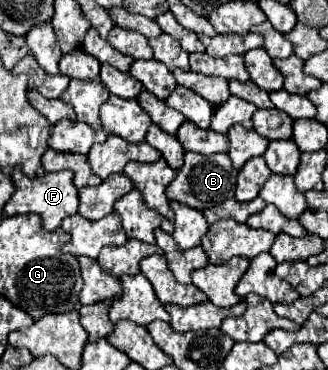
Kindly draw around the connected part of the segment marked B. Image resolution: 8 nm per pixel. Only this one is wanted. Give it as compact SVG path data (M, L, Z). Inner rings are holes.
M188 151L184 155L184 165L174 177L174 181L166 187L168 199L176 199L180 203L186 203L192 209L204 211L206 207L214 207L216 203L224 203L226 199L234 197L236 189L236 175L238 169L232 167L232 161L228 153L214 153L214 155L200 155Z

